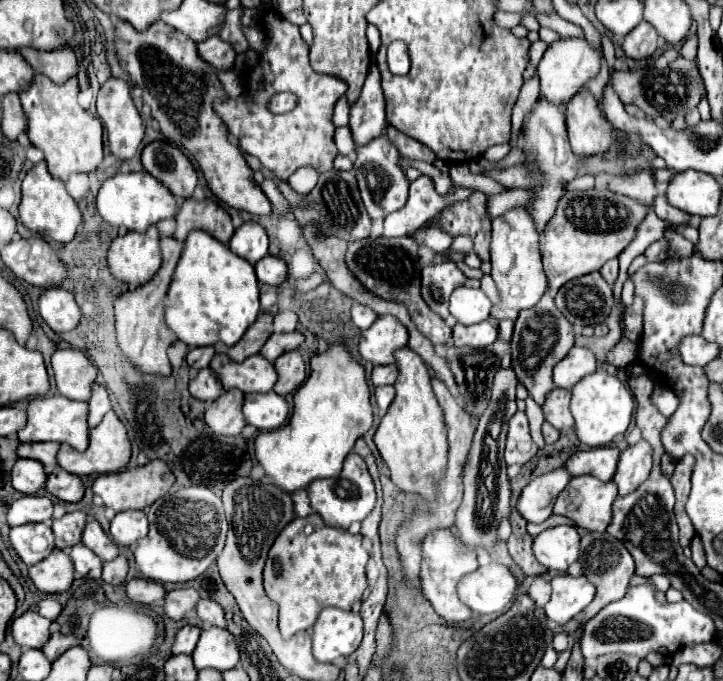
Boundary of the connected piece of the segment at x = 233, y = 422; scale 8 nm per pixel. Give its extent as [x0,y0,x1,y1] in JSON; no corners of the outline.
[206,388,246,436]

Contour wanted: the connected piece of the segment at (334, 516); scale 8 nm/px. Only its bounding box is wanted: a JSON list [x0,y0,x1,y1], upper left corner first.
[306,452,376,528]

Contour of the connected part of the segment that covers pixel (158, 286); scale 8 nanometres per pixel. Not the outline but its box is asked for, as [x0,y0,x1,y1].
[116,238,184,376]

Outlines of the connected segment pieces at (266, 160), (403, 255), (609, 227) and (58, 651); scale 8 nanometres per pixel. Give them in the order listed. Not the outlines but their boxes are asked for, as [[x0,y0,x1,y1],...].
[[214,10,346,180],[346,236,452,344],[540,188,688,292],[42,632,80,662]]

